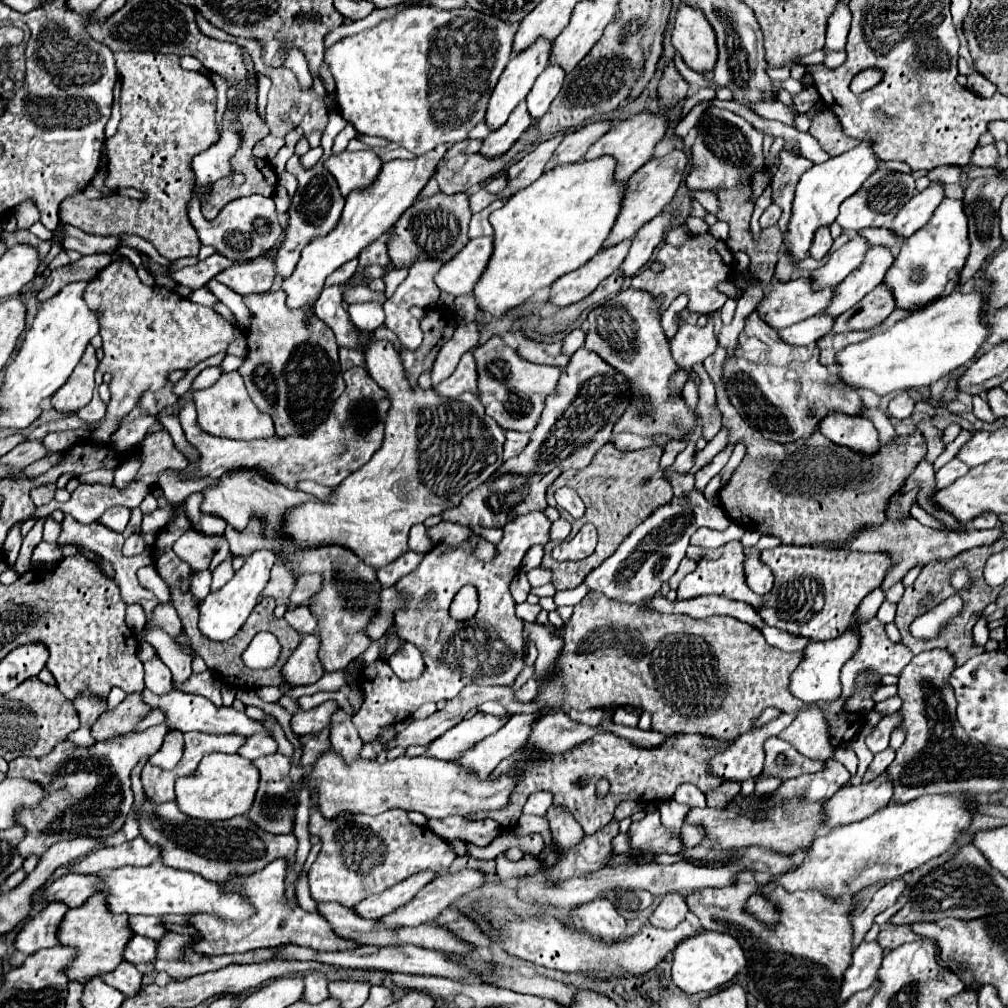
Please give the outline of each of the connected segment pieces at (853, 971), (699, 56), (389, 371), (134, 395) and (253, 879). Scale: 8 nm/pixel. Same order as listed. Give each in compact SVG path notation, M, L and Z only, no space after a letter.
M863 941L855 949L853 963L845 971L845 979L839 995L841 1003L847 1001L853 993L867 989L877 979L877 971L883 963L883 957L885 957L885 949L879 945L879 941L871 941L871 943Z
M681 5L671 41L689 69L703 75L713 73L717 63L717 37L701 11L689 5Z
M367 341L365 361L369 375L391 399L383 447L369 463L335 487L329 501L305 503L289 511L283 533L299 545L345 545L365 563L381 569L409 551L409 529L415 523L457 507L471 489L497 471L503 463L505 429L485 413L477 393L447 399L435 395L433 389L411 389L401 359L387 341Z
M127 257L113 261L91 281L89 291L85 291L85 301L101 311L99 335L103 337L105 357L99 361L99 371L113 375L107 415L93 433L93 441L97 443L109 441L117 429L117 421L125 417L147 391L163 389L169 383L171 371L193 369L217 353L227 353L227 347L245 335L211 307L193 303L165 287L147 287Z
M277 859L269 863L265 869L249 875L247 879L233 879L233 883L225 883L227 891L243 893L255 907L257 915L245 923L229 923L225 919L217 919L215 915L193 915L189 917L191 925L199 929L199 937L195 947L205 955L223 955L223 953L245 953L249 949L259 947L275 947L281 943L293 943L301 947L311 947L315 951L347 951L357 947L355 941L343 939L335 933L335 929L321 919L319 913L307 913L299 905L291 905L285 899L285 875L287 863L285 859Z

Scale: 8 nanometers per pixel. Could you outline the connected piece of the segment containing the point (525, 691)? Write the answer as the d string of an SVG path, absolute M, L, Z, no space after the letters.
M523 685L519 691L517 691L517 701L519 703L531 703L533 699L537 697L537 685Z

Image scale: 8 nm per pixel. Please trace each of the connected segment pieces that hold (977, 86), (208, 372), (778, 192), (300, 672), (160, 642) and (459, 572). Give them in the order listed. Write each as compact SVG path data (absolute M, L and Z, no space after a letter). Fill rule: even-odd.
M959 57L958 59L958 71L961 75L967 77L968 82L966 87L973 93L989 98L997 91L997 88L993 83L975 72L962 57Z
M207 367L207 369L203 369L197 377L195 377L195 381L193 381L193 385L191 385L191 389L205 389L205 387L211 387L219 377L221 377L221 367Z
M783 147L779 151L779 167L777 167L775 177L771 181L773 203L783 209L783 215L781 215L779 221L787 221L789 223L791 205L793 205L793 199L795 199L797 179L801 179L801 175L809 167L813 167L813 163L809 159L805 159L803 155L795 155L787 147Z
M303 635L301 645L297 651L289 657L289 661L283 667L285 675L285 687L293 685L309 685L321 679L323 667L319 659L319 649L321 649L321 639L319 635Z
M153 629L145 635L145 641L155 647L159 659L171 669L175 683L185 683L191 677L191 655L181 651L177 643L169 639L169 635L165 635L161 629Z
M533 511L529 515L517 517L513 521L509 521L503 527L503 539L497 543L497 551L499 555L489 561L477 561L471 551L473 551L473 543L465 543L461 547L449 547L449 545L435 545L425 559L421 561L421 565L411 571L409 575L405 575L403 579L397 581L397 589L403 593L409 593L413 599L395 615L395 621L399 625L399 635L405 641L411 641L413 645L419 647L419 651L423 651L423 659L425 659L425 673L421 679L403 683L393 669L387 665L387 661L375 661L373 665L369 665L367 669L363 669L361 677L359 677L359 687L363 691L363 705L359 709L359 713L353 717L353 725L359 731L359 737L367 743L373 741L379 731L387 725L395 725L397 721L405 721L409 719L423 703L437 703L441 699L453 699L465 685L511 685L517 675L523 671L525 663L523 663L523 647L525 647L525 639L523 639L523 627L521 621L515 617L515 601L513 595L509 591L509 585L513 581L513 577L519 571L521 559L523 555L537 543L547 543L549 541L549 527L551 521L541 513L541 511ZM463 585L475 585L479 591L479 611L475 613L473 619L469 621L453 621L449 617L449 605L455 597L455 593L463 587ZM427 591L435 591L435 601L429 605L423 605L423 597Z

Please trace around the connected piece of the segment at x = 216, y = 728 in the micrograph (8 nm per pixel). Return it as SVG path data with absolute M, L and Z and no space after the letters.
M149 689L143 691L143 699L145 703L149 703L151 707L155 709L161 709L167 713L167 723L173 723L173 729L179 729L179 731L203 731L203 733L237 733L237 735L243 735L243 737L251 737L259 731L271 735L271 731L257 719L251 719L247 717L245 713L239 713L235 711L233 707L217 707L213 705L209 699L201 697L201 695L191 695L191 693L183 693L183 691L171 691L163 697L159 695L153 695Z

